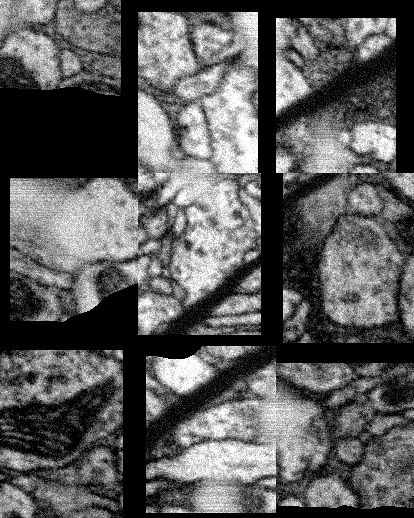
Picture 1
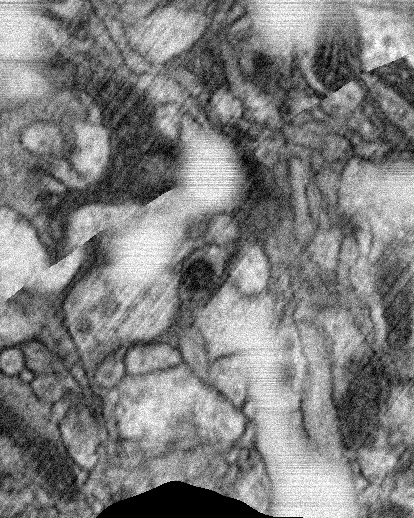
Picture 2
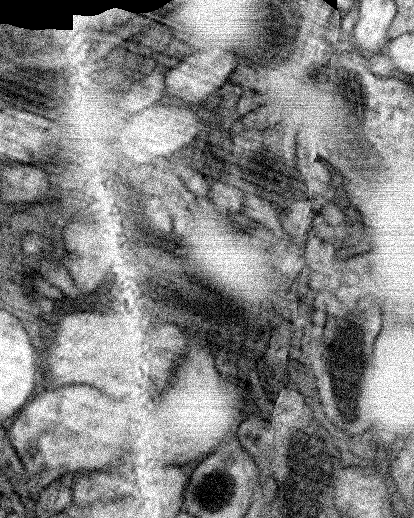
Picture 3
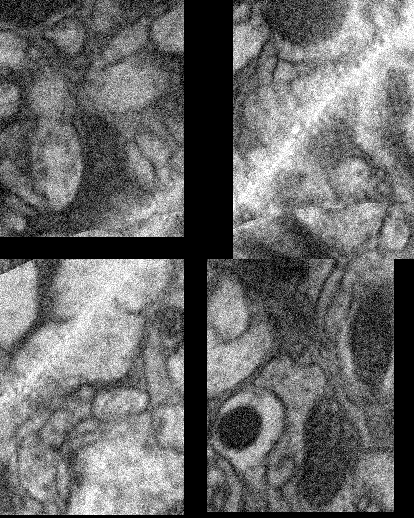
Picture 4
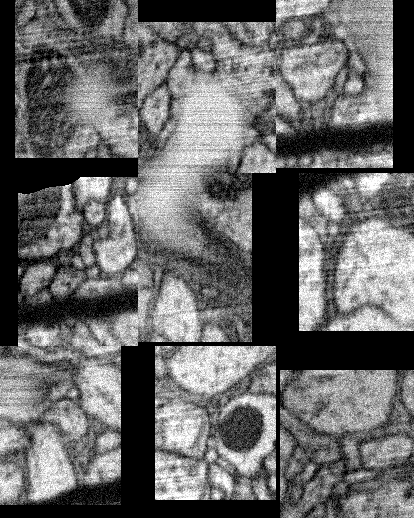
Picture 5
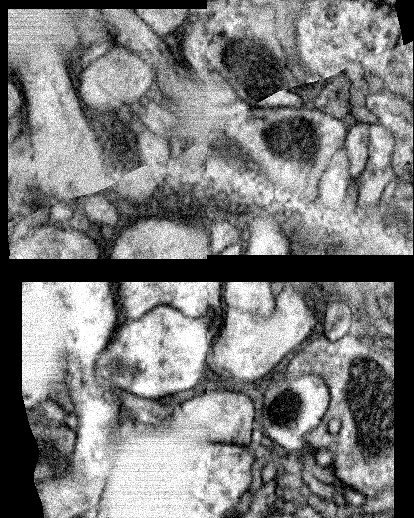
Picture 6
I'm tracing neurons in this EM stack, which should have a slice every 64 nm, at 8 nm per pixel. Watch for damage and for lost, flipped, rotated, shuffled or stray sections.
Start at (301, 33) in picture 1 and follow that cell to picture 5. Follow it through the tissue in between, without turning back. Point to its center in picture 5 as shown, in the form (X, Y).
(37, 277)

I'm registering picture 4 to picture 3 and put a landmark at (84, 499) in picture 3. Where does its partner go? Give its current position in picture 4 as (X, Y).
(101, 411)

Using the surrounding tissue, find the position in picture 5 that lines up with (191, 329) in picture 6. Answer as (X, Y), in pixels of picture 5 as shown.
(378, 374)

